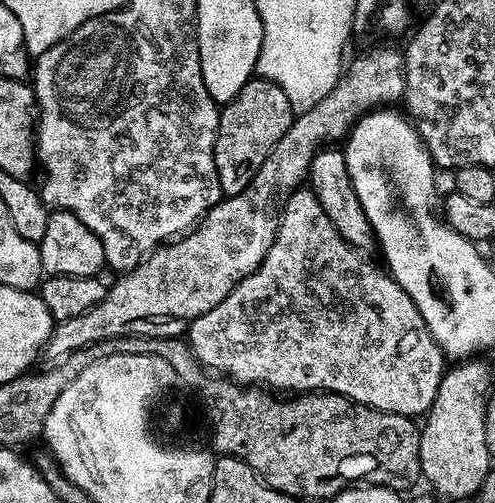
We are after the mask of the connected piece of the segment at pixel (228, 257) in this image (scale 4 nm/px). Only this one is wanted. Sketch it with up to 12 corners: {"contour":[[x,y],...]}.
{"contour":[[403,53],[346,65],[241,190],[60,320],[51,358],[175,338],[256,272],[321,145],[402,101]]}

